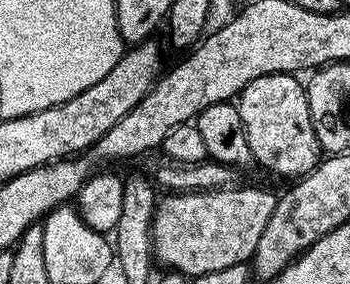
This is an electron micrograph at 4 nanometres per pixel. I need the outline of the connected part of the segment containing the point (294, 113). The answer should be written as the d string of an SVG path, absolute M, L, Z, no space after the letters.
M293 73L255 77L255 81L247 84L236 100L254 164L258 168L266 167L273 175L289 179L285 181L296 181L311 173L323 158L323 148L311 121L307 87L297 79L300 78Z

